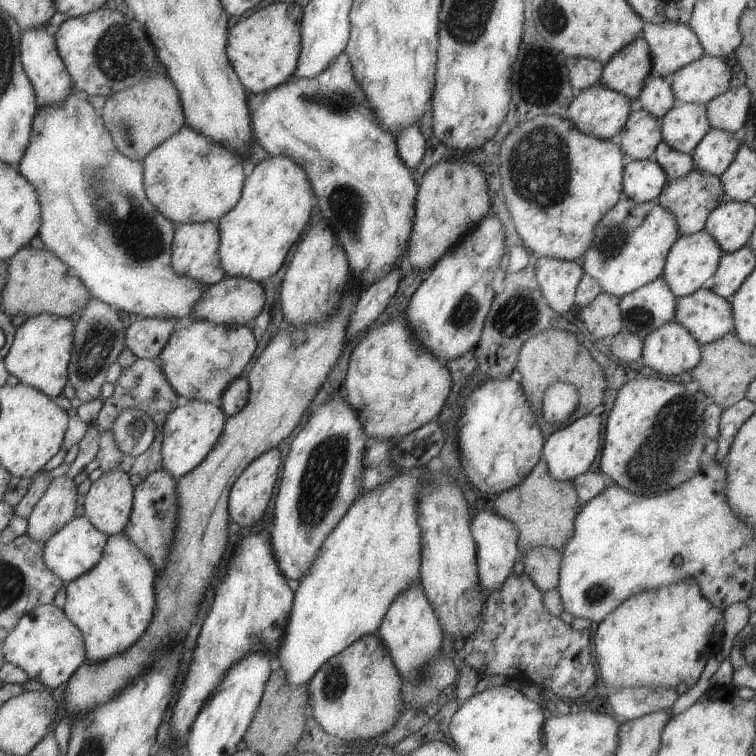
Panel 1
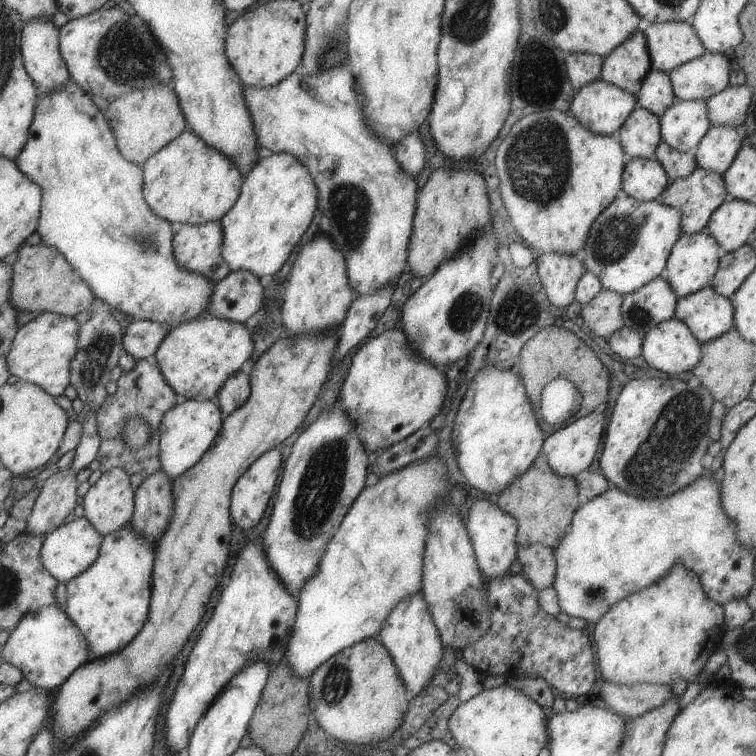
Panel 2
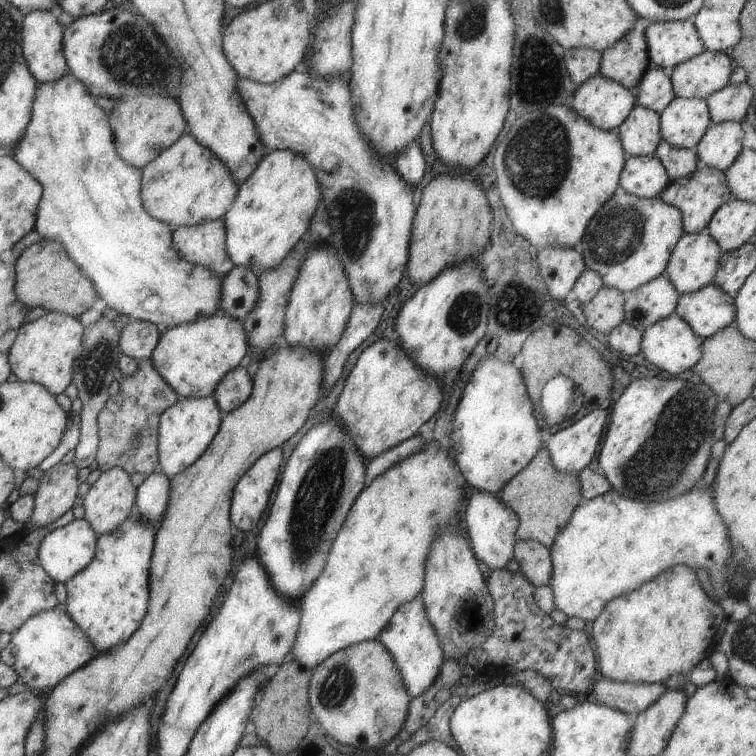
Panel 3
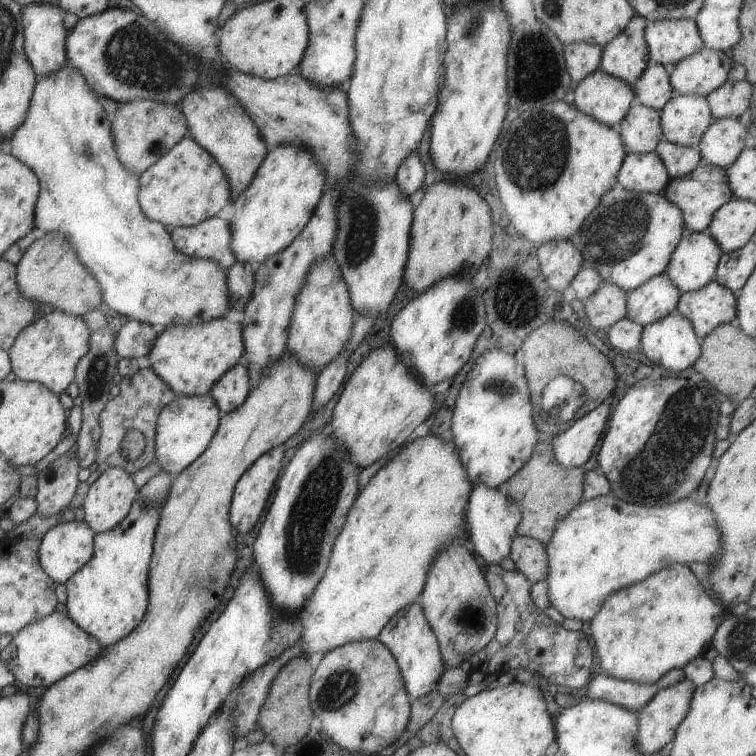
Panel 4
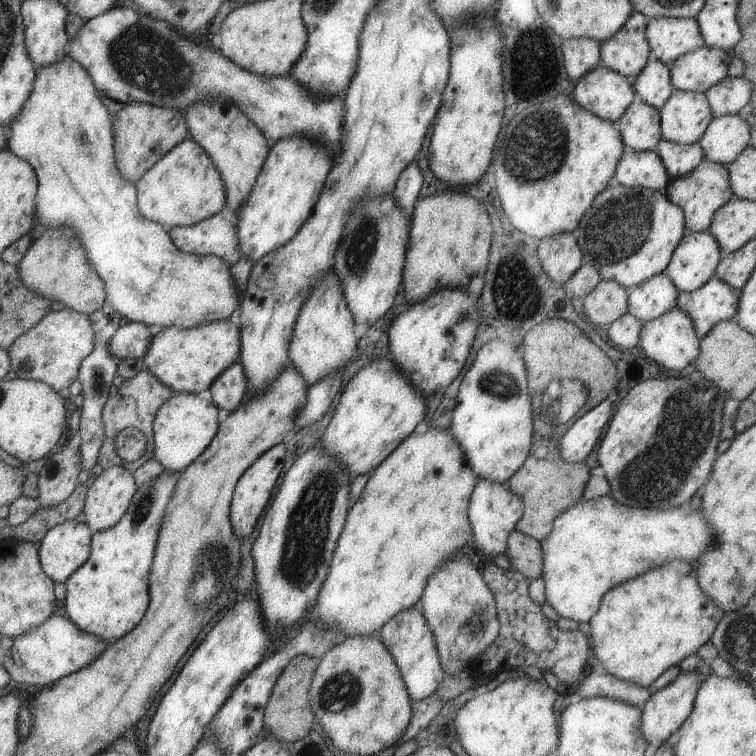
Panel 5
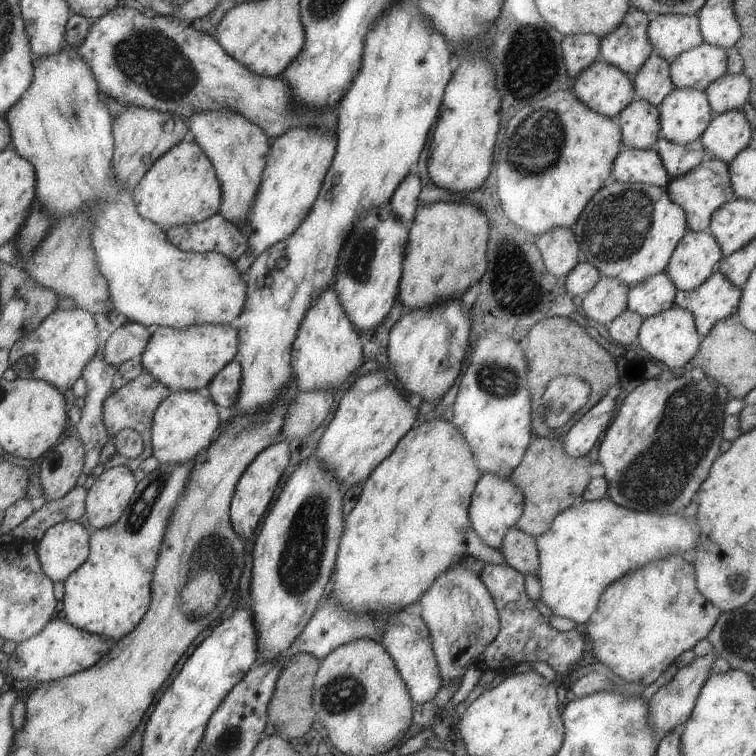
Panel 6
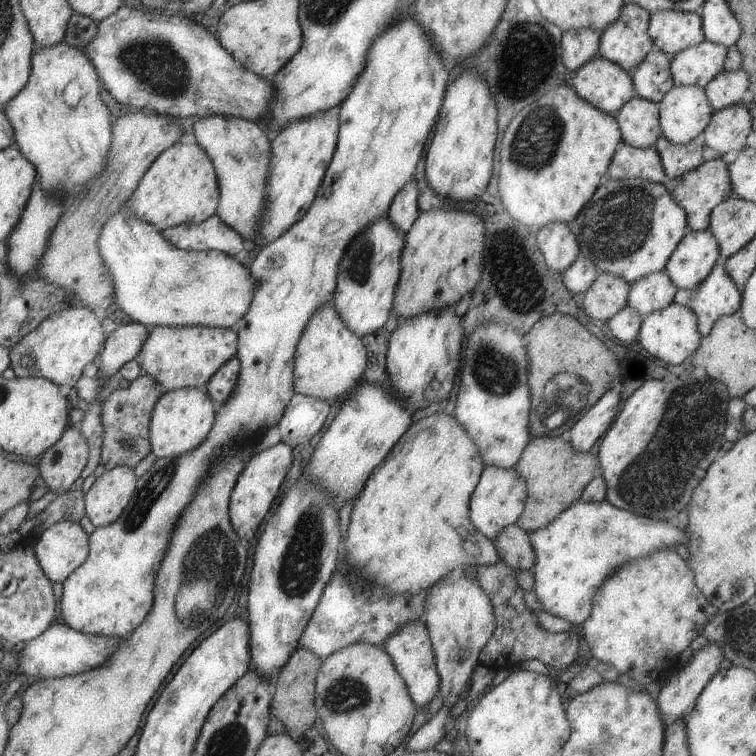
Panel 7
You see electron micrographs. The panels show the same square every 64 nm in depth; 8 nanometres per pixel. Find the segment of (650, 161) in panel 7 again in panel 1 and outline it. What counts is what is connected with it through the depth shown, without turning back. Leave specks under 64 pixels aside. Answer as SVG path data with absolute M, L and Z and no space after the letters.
M650 159L626 160L622 172L622 191L638 203L657 200L667 182L665 171Z

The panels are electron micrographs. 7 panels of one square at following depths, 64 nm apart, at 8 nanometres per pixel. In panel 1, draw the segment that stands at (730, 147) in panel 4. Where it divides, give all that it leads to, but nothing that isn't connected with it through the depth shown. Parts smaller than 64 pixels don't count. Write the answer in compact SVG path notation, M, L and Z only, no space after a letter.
M709 129L707 134L695 145L690 155L695 169L719 176L734 159L736 150L740 143L736 141L737 134L723 129Z

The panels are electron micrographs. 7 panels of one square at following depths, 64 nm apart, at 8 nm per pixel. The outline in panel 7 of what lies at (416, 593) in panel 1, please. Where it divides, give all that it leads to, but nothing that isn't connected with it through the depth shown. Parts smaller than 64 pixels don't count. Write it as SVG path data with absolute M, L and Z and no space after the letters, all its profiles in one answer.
M423 622L404 625L384 642L384 652L391 658L395 671L401 676L411 701L419 707L427 706L438 694L439 680L435 669L436 660Z

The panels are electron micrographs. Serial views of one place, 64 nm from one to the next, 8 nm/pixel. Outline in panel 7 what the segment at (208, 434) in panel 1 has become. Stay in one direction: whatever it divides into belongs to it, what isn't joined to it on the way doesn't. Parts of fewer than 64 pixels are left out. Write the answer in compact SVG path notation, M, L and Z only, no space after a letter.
M195 387L165 391L155 401L148 424L150 452L156 458L182 455L201 444L212 427L213 400Z

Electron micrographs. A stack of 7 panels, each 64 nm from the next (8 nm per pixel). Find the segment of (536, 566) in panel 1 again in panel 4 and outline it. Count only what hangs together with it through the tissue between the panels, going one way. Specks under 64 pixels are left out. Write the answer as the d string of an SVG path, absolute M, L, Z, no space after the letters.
M515 532L511 537L509 558L515 570L523 573L529 582L544 580L547 574L547 557L544 544L537 539Z

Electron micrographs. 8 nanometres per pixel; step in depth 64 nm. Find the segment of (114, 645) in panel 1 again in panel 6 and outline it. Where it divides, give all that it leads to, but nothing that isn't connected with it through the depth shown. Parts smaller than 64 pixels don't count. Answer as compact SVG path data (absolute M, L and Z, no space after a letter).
M194 458L175 464L159 463L154 470L136 482L133 494L129 498L129 504L123 509L121 516L111 526L93 530L89 535L87 560L84 560L83 564L80 564L62 582L64 586L63 614L68 623L89 634L106 636L113 642L118 641L135 628L143 614L147 612L151 600L152 572L168 518L173 512L177 500L183 494L193 465Z

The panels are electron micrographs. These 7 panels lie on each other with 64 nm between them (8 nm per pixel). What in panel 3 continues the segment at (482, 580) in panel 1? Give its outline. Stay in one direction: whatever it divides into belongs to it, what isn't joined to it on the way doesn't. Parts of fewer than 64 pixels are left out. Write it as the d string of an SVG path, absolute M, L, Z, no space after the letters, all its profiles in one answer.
M487 491L473 492L461 516L461 525L477 560L485 563L489 570L505 568L508 560L513 559L514 542L517 540L514 534L518 525L518 516L505 503L502 503L499 493L494 495Z

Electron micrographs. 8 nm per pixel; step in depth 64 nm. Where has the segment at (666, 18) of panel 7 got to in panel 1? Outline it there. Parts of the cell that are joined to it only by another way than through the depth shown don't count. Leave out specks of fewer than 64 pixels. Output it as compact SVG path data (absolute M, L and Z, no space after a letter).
M644 21L641 36L650 50L651 73L662 77L668 78L672 72L697 60L704 53L687 23Z

